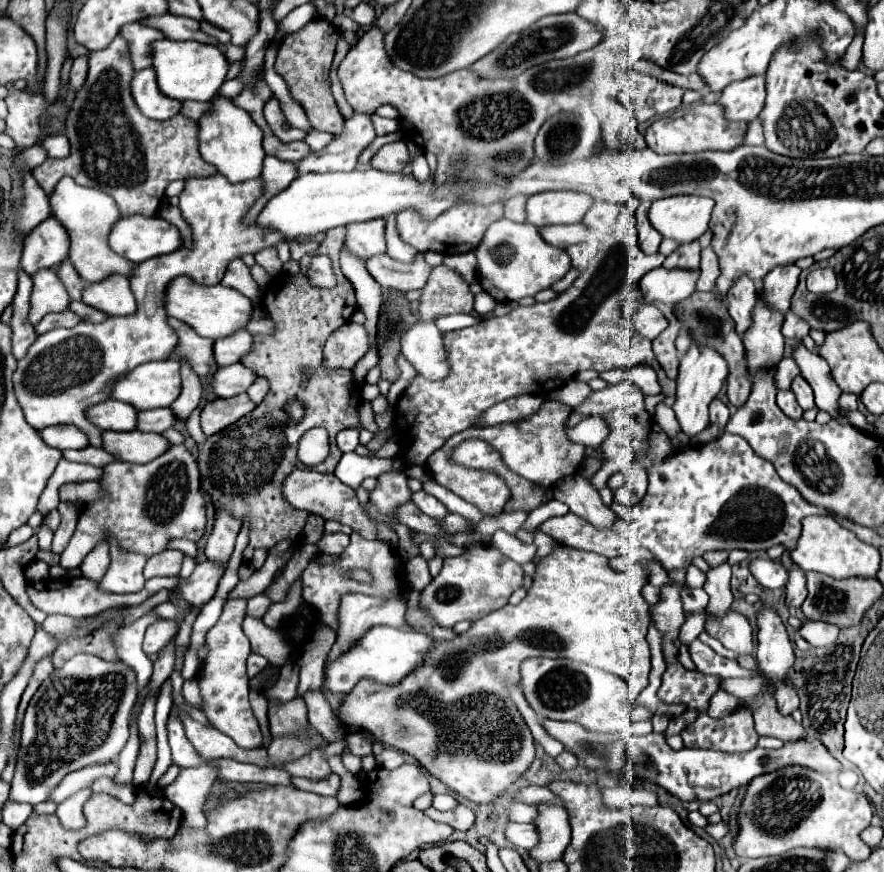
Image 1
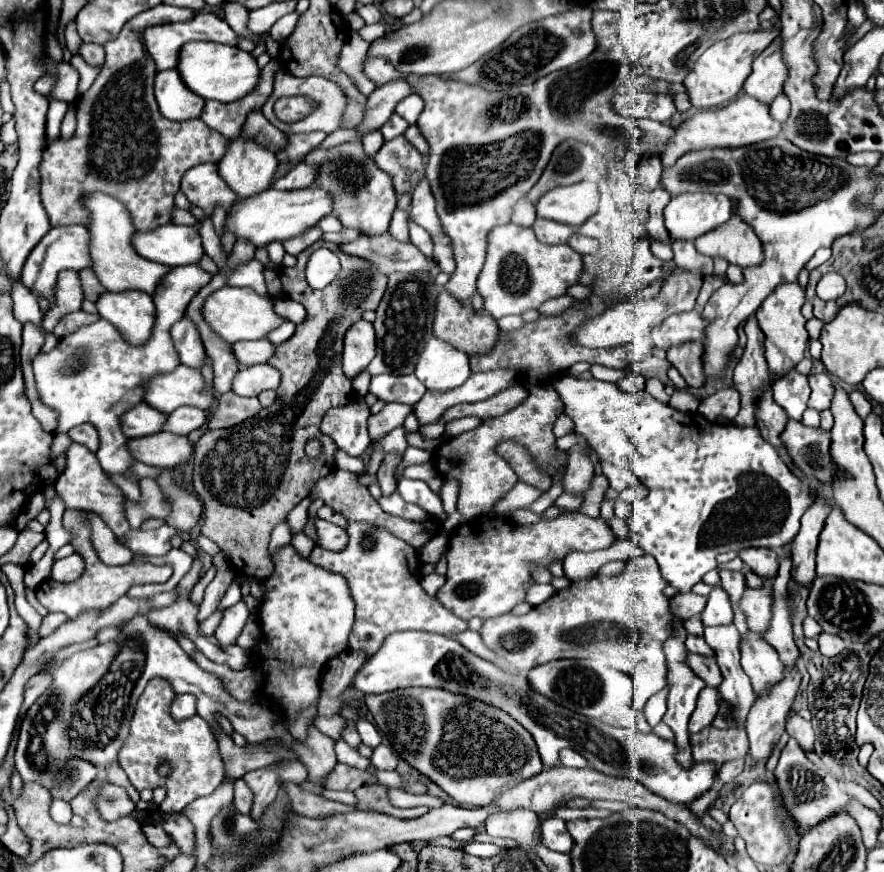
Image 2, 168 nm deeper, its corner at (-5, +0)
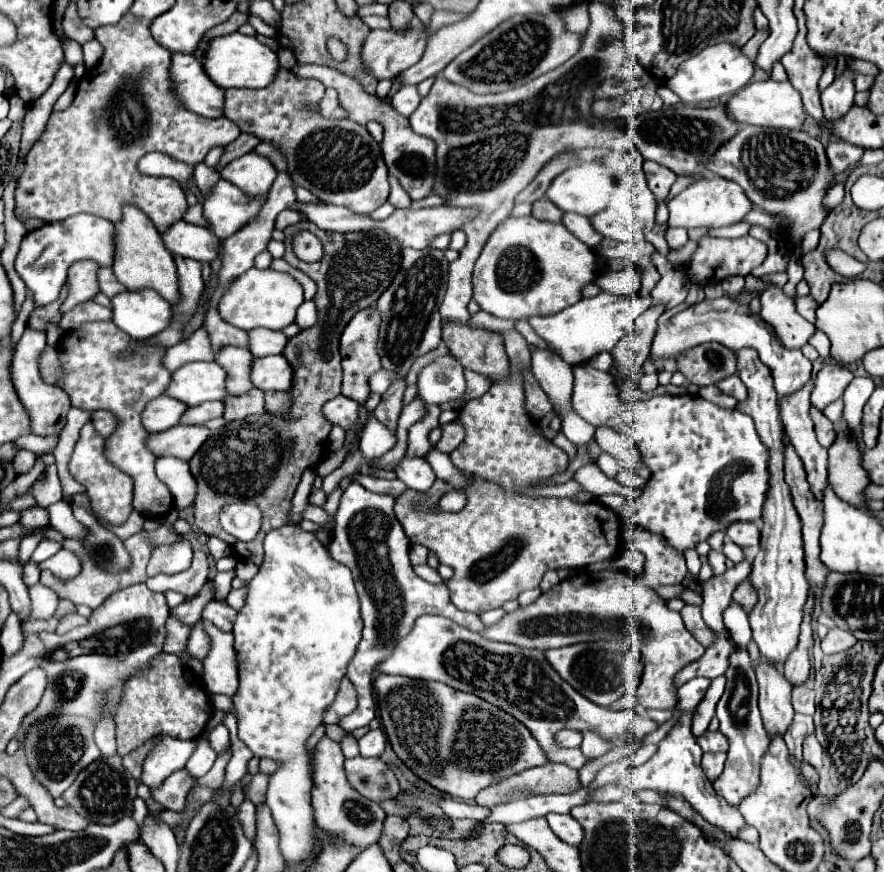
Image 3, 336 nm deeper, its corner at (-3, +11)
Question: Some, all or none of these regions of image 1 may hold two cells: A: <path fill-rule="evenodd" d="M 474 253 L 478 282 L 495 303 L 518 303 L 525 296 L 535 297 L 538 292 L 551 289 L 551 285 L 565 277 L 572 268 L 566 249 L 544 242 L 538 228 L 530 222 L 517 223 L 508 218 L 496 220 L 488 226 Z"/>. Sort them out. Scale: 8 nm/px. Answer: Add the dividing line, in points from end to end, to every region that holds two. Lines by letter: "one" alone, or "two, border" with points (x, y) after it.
A: one

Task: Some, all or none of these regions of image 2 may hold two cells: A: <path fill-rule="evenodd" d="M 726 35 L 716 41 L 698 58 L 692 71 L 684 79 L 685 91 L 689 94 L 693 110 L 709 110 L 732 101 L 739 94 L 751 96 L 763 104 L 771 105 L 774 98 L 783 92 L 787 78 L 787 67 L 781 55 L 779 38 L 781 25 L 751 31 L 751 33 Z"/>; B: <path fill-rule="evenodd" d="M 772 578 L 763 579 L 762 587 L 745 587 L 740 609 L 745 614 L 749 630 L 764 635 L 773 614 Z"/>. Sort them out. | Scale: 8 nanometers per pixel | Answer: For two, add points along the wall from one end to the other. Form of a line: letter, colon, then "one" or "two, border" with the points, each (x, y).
A: two, border (778, 37), (752, 62), (751, 71), (742, 84), (741, 93)
B: one

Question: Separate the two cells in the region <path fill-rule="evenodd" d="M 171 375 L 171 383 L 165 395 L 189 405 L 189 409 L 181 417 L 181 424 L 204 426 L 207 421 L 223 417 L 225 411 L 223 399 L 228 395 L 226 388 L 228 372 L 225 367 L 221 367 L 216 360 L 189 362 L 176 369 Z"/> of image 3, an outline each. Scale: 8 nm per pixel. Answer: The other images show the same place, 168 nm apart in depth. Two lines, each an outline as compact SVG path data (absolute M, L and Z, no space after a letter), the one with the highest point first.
M216 360L189 362L176 369L165 395L189 407L227 397L228 372Z
M223 400L201 403L195 407L189 407L181 417L183 425L203 425L212 419L223 417L225 405Z

